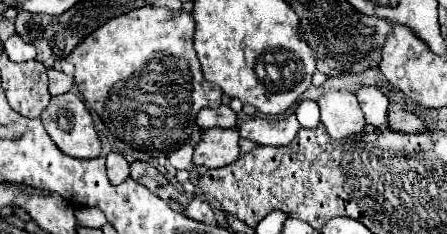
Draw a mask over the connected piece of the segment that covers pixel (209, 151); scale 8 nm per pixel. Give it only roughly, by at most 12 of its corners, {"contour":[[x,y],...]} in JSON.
{"contour":[[203,131],[193,163],[225,167],[241,155],[239,131]]}

